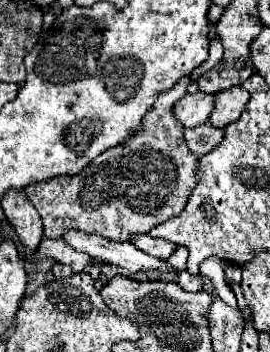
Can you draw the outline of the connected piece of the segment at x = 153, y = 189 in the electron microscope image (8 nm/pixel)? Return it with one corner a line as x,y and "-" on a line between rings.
184,75
172,91
164,91
156,99
156,107
144,115
140,131
128,143
100,153
80,175
48,179
48,183
24,189
42,217
46,237
58,239
66,229
76,227
112,241
128,241
132,235
148,233
182,211
196,183
198,157
188,149
182,135
184,127
174,119
172,105
186,95
188,83
190,75

